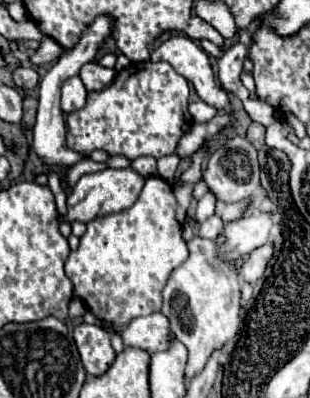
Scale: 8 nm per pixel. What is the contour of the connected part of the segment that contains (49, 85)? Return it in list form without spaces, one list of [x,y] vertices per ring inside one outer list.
[[[101,16],[97,18],[89,30],[81,36],[79,44],[75,48],[71,48],[69,52],[63,52],[63,56],[55,62],[55,66],[45,74],[45,78],[39,82],[39,92],[41,92],[41,98],[39,98],[39,108],[37,108],[37,122],[35,122],[35,128],[33,128],[33,150],[37,152],[37,156],[47,164],[47,166],[61,166],[61,168],[69,168],[73,164],[77,164],[83,156],[69,150],[67,144],[65,144],[65,114],[59,106],[61,102],[61,86],[67,78],[79,74],[81,66],[91,62],[95,58],[95,52],[99,48],[99,44],[103,44],[103,40],[109,36],[111,32],[111,18],[109,16]]]

